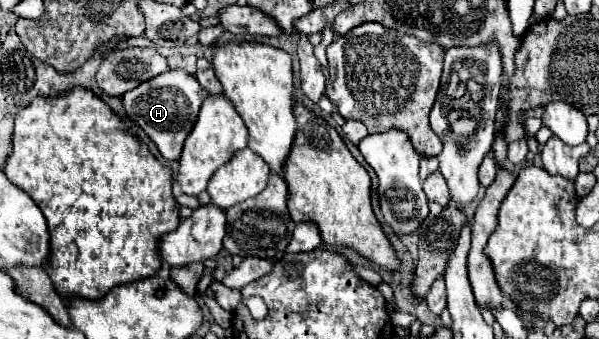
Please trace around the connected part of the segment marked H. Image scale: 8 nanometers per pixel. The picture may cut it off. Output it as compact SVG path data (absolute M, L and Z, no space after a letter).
M169 69L165 75L157 75L133 91L127 91L123 95L123 105L129 119L135 121L153 139L165 161L177 161L207 95L209 93L197 83L193 75L185 73L183 69Z

